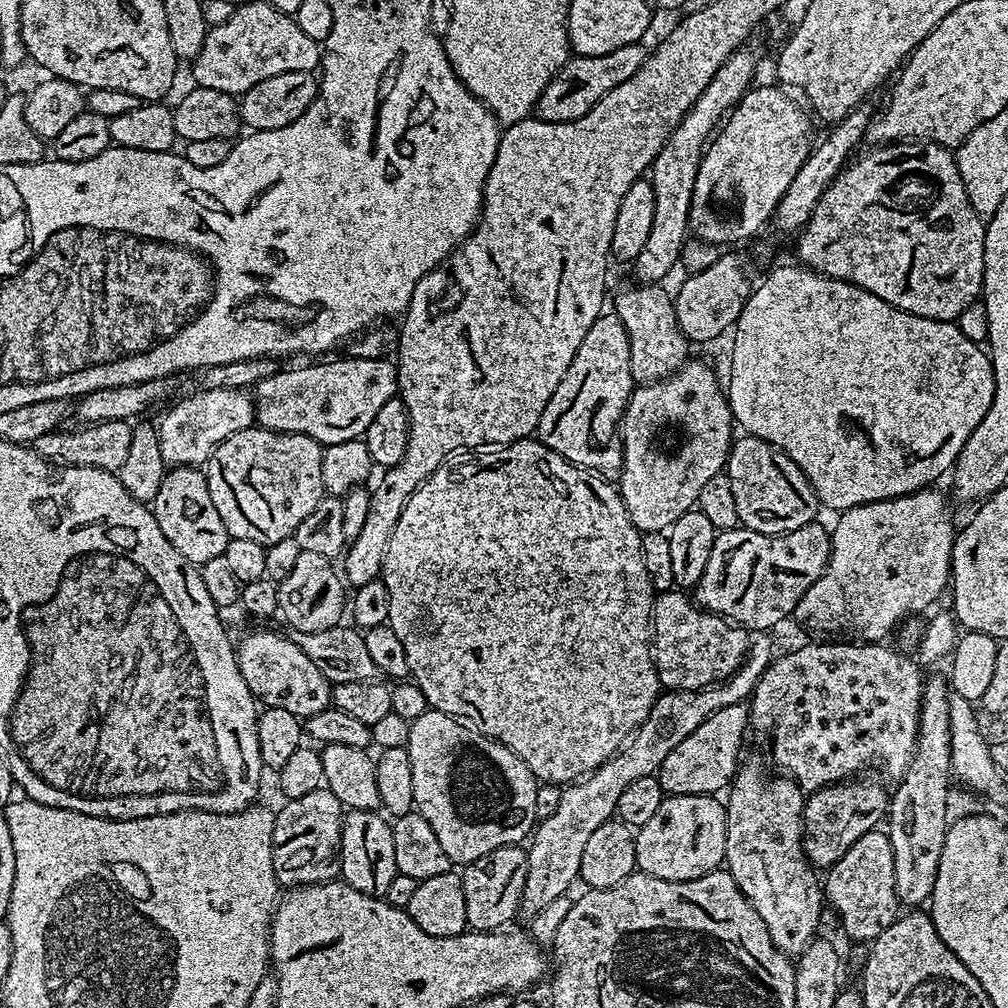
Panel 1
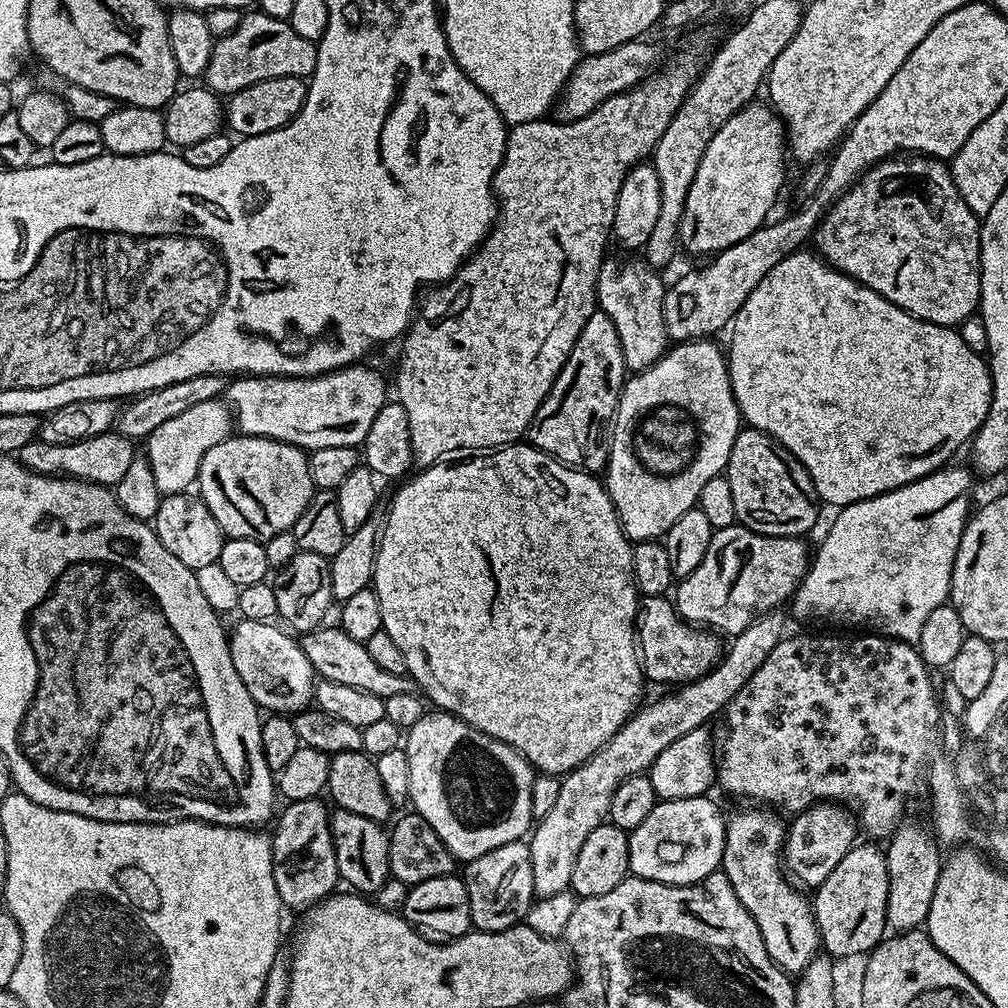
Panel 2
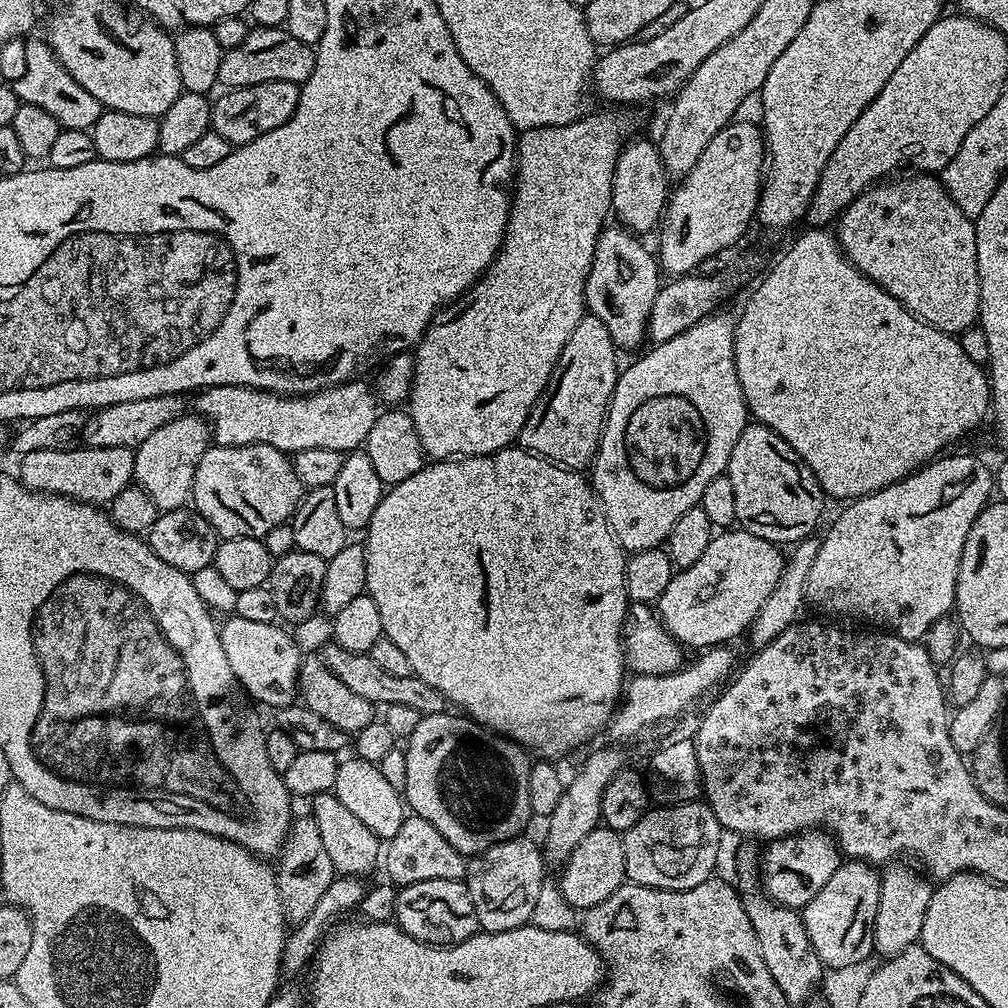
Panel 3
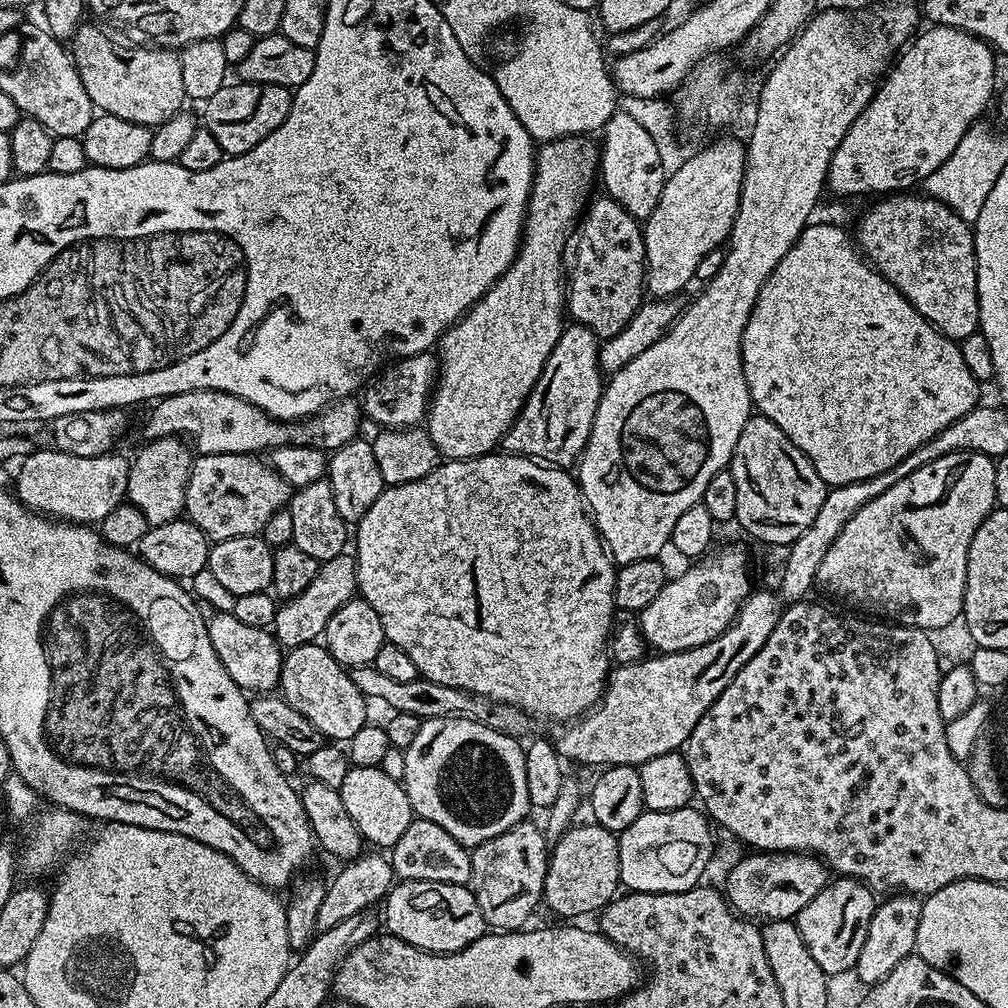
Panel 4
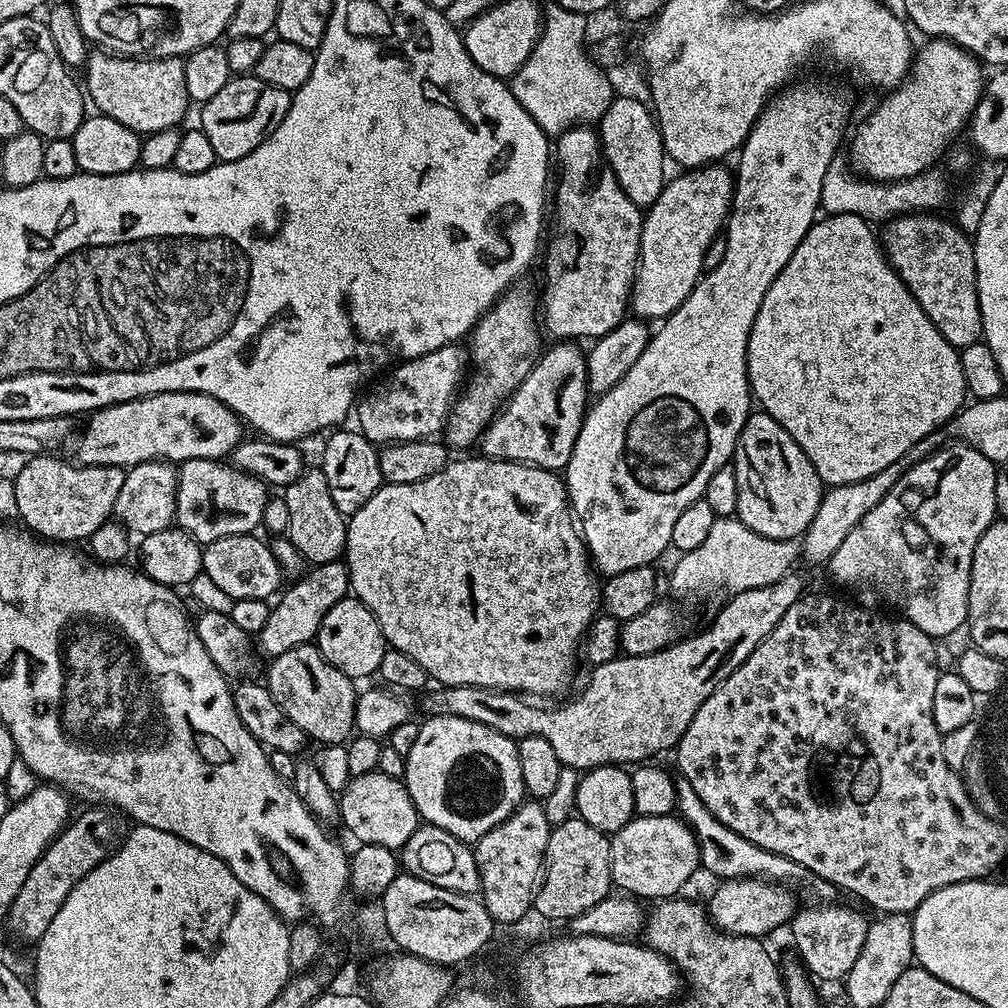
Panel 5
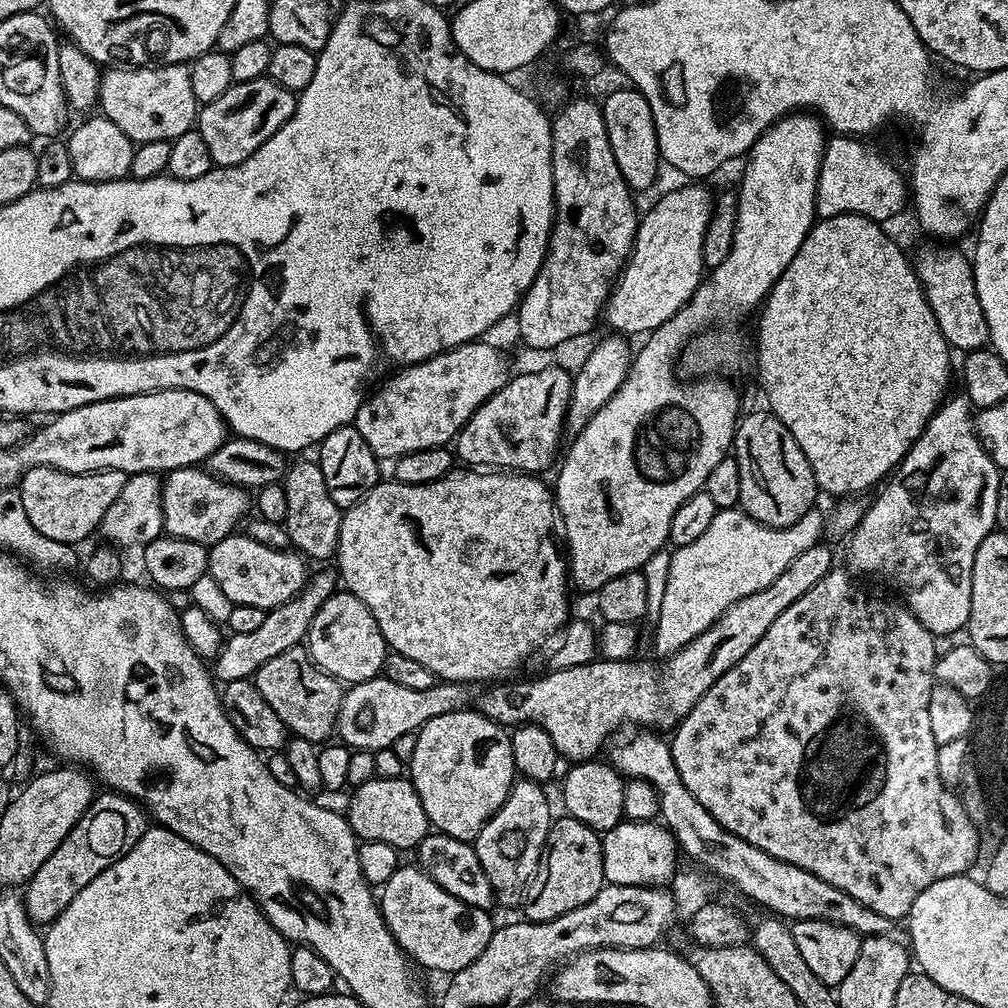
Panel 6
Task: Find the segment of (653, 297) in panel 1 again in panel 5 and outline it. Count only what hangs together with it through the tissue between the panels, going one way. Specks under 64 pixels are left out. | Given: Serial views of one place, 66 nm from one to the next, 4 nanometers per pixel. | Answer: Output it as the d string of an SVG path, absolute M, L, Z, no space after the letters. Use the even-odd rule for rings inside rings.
M577 126L568 128L554 140L554 196L556 192L556 233L552 236L552 241L547 241L544 256L544 276L548 281L544 284L544 296L542 292L542 328L560 342L568 342L572 336L592 336L599 338L610 334L614 326L618 326L626 319L630 312L630 301L632 299L632 283L636 281L636 266L640 263L640 235L644 225L644 212L618 186L618 180L614 178L614 170L610 170L607 160L604 159L604 149L600 146L600 137L597 129L592 126Z

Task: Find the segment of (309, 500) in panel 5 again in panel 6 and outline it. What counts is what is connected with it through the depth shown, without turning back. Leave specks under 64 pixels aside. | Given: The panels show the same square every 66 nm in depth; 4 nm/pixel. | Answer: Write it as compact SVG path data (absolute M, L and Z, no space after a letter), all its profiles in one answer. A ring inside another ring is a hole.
M296 458L296 460L287 465L284 473L284 479L282 481L284 489L286 490L286 518L284 519L283 526L288 532L288 543L295 551L303 554L309 561L312 560L329 560L331 561L336 554L336 547L338 546L338 538L340 537L340 517L342 515L342 509L336 505L334 498L330 498L330 490L326 486L326 478L322 478L322 470L320 469L319 463L315 459L312 460L300 460L304 458Z

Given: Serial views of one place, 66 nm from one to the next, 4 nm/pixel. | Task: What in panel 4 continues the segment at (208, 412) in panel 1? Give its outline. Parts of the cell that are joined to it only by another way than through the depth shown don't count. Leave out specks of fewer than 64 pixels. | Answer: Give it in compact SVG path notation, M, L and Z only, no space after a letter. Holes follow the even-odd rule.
M174 436L148 440L145 448L128 465L127 503L133 504L150 526L181 519L186 502L186 486L194 452L185 441Z

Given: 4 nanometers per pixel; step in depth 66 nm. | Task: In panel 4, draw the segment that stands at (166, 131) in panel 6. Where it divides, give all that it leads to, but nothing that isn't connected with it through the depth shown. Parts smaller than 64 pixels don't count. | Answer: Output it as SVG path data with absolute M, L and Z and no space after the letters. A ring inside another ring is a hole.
M90 22L81 24L71 38L70 55L82 78L82 86L86 86L86 94L90 94L93 109L126 118L126 122L155 126L185 107L179 55L159 46L147 47L123 48Z

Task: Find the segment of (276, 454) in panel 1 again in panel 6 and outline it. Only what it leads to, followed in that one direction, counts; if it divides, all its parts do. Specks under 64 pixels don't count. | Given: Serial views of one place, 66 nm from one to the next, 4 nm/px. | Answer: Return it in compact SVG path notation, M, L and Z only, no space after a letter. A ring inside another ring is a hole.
M203 467L175 468L163 477L162 483L164 532L174 538L186 538L190 542L211 546L222 538L233 535L237 531L236 523L249 515L249 493L236 484L216 479Z

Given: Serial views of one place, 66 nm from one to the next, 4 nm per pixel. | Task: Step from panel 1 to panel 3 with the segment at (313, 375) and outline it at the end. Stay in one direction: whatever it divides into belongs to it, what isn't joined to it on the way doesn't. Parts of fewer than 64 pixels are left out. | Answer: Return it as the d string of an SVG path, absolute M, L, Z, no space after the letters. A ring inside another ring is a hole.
M353 378L306 396L282 396L279 392L266 392L262 388L237 384L214 386L203 389L195 397L195 411L207 420L211 439L221 448L269 444L289 454L311 448L338 450L347 454L363 445L378 415L373 385L363 384L362 381Z

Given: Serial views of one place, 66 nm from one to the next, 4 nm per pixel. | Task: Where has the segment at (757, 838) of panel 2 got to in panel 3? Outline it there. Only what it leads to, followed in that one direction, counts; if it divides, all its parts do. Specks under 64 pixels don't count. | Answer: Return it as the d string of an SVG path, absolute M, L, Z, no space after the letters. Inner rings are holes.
M744 848L737 854L736 872L740 875L738 891L744 901L746 914L754 926L758 950L762 950L762 962L766 962L766 970L770 970L774 982L782 990L790 1006L803 1005L821 987L821 977L826 971L814 946L810 946L803 915L794 908L781 908L762 891L762 884L758 879L757 849L755 852L752 848Z

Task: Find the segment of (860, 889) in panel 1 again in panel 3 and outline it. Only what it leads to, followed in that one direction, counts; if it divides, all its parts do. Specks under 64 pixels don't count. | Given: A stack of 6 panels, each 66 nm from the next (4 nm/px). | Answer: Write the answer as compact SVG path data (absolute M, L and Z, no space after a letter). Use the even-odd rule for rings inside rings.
M845 859L834 870L830 882L810 898L802 915L810 946L818 954L825 969L853 965L867 961L873 955L872 927L878 914L878 894L881 873L863 860Z

